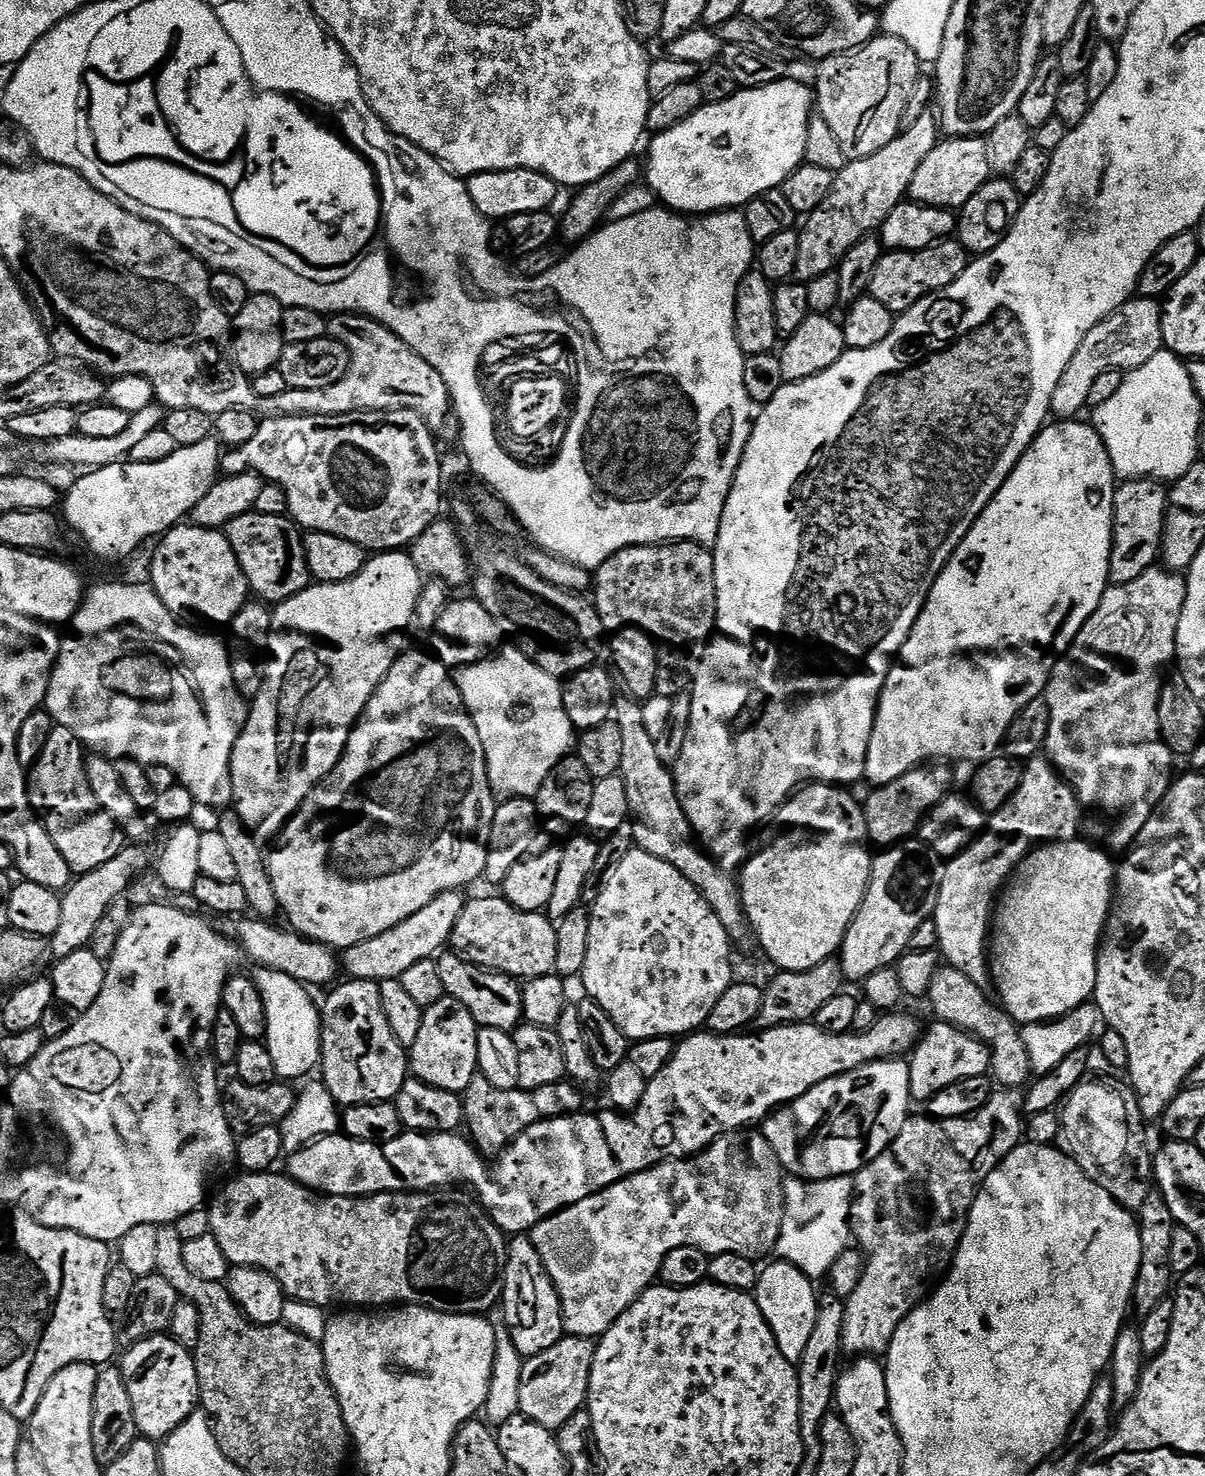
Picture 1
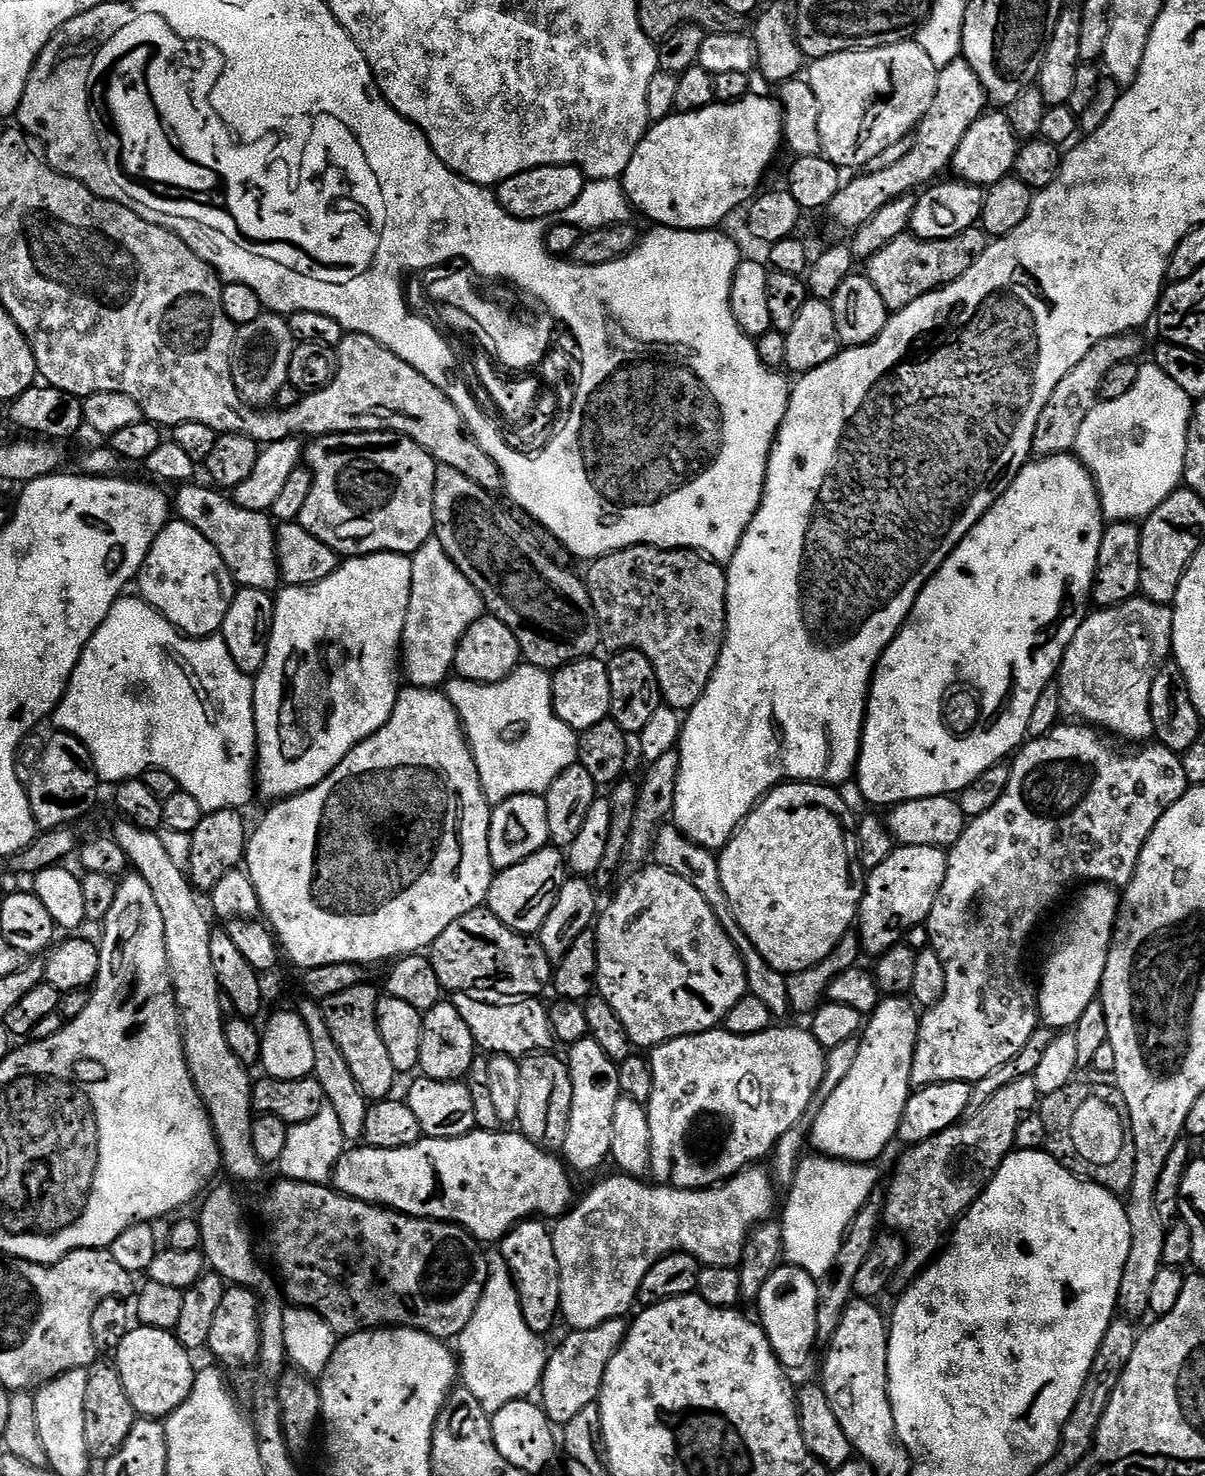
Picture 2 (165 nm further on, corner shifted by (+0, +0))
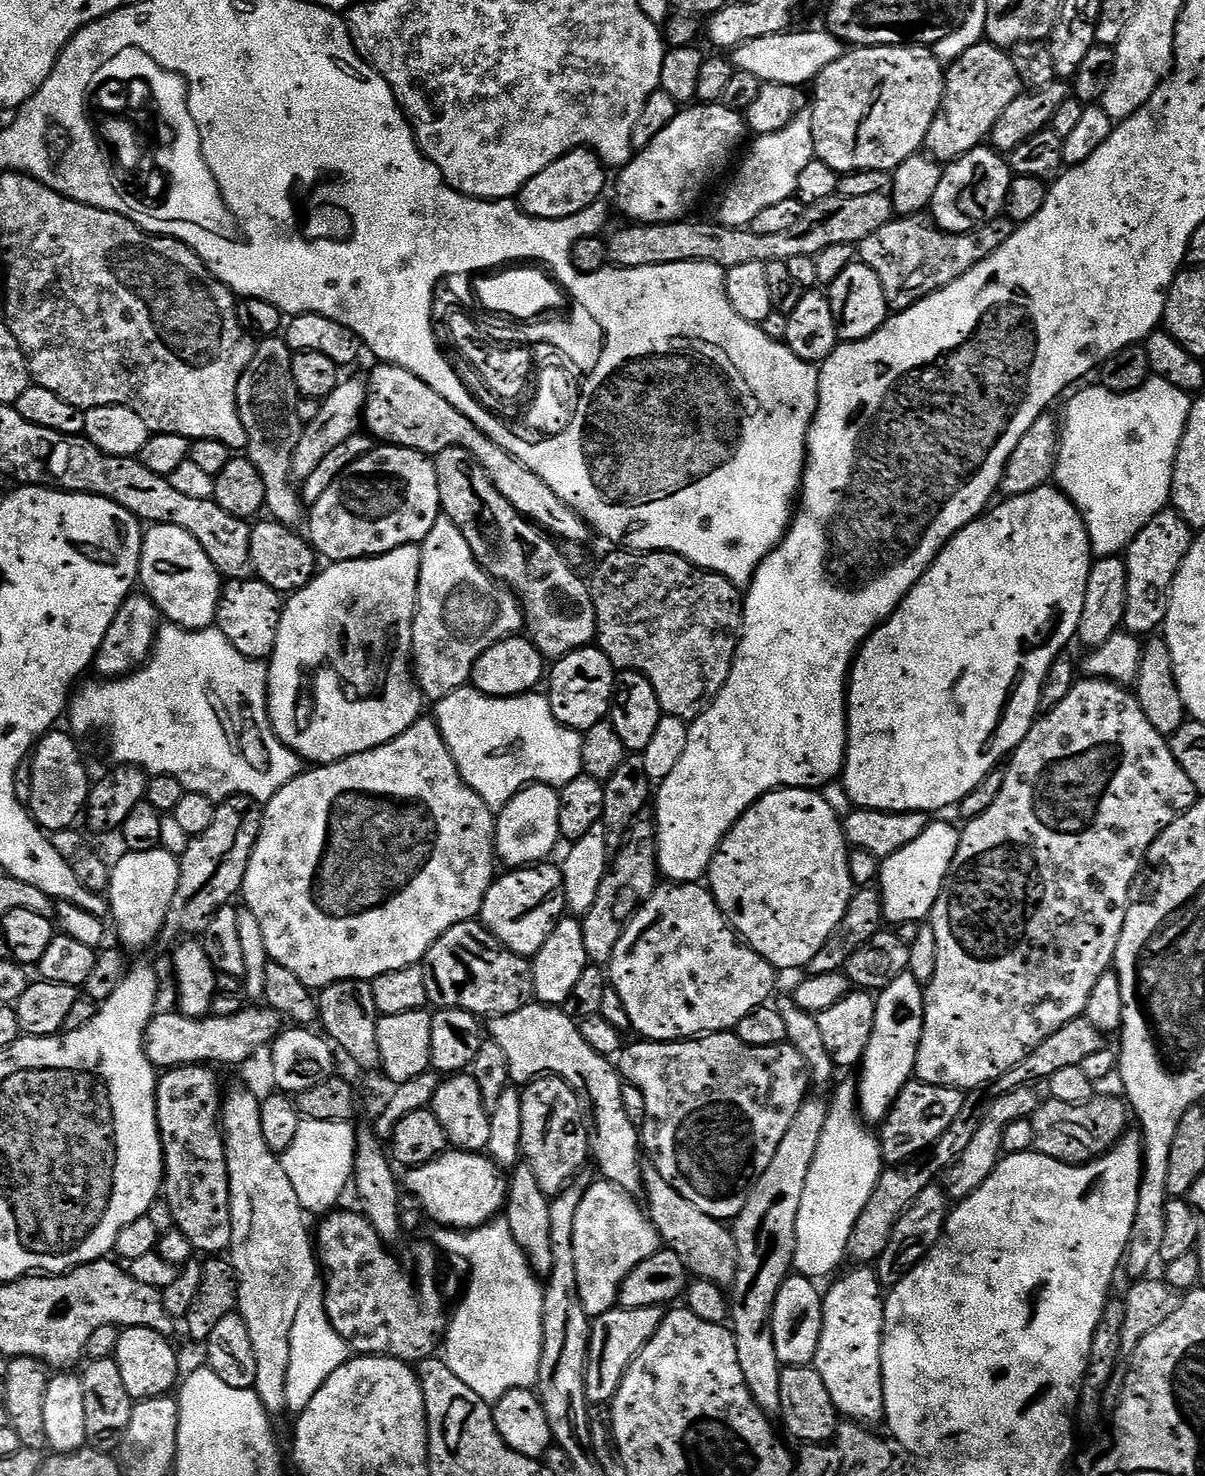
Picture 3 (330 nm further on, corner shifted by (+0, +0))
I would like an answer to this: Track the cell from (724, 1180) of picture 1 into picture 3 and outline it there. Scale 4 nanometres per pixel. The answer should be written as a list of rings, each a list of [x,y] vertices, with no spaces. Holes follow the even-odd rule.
[[[603,1178],[597,1179],[585,1192],[582,1206],[578,1206],[578,1218],[574,1218],[574,1263],[578,1270],[578,1294],[582,1294],[582,1306],[590,1318],[606,1314],[617,1307],[620,1299],[622,1282],[638,1266],[638,1262],[646,1262],[655,1252],[661,1251],[660,1234],[651,1223],[647,1211],[636,1205],[637,1197],[631,1192],[623,1192],[616,1184]]]

